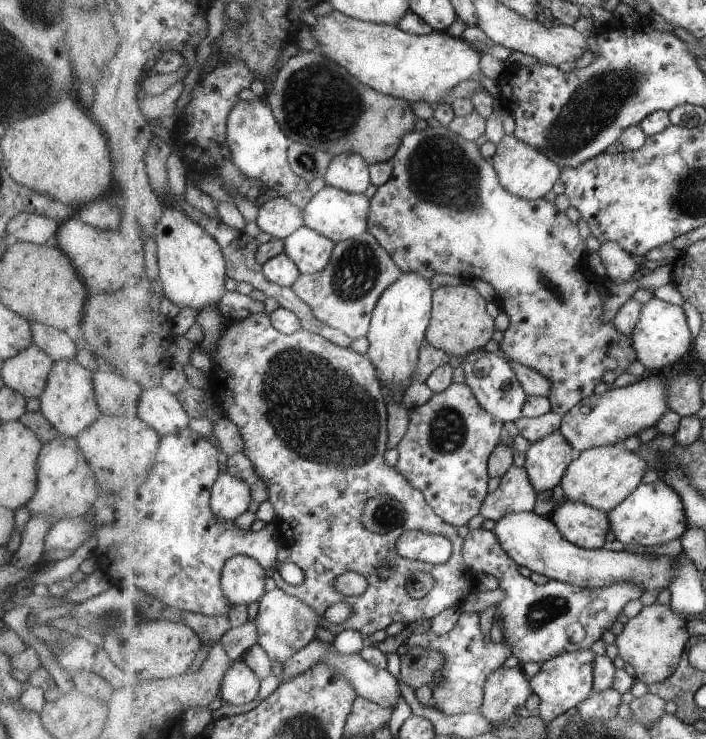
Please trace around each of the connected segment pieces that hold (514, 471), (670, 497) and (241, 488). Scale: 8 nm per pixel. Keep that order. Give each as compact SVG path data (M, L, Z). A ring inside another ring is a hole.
M513 465L501 477L499 486L484 500L480 514L498 523L509 513L531 512L537 504L538 492L525 467Z
M661 480L640 484L631 496L628 496L608 515L612 522L611 532L623 545L661 546L661 544L669 544L675 538L680 539L689 528L684 498L680 492Z
M226 472L217 479L212 488L211 508L215 516L232 521L249 510L252 485Z

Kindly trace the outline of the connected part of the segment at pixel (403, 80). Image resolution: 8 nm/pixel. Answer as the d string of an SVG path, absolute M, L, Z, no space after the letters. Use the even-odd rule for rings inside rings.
M335 9L326 17L319 17L317 21L318 23L313 26L312 35L322 44L323 55L344 66L353 76L380 93L405 99L411 103L427 102L434 108L453 87L469 80L479 70L482 53L461 36L449 36L445 31L435 31L430 35L414 35L402 31L398 26L354 19Z

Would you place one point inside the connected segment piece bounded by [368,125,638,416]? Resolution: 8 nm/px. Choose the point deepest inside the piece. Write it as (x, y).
(444, 210)

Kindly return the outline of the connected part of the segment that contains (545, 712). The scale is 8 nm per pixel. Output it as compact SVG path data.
M591 649L566 652L542 664L537 676L531 679L532 689L541 697L541 704L535 711L543 720L551 722L559 714L571 710L592 695L594 686L596 654Z

